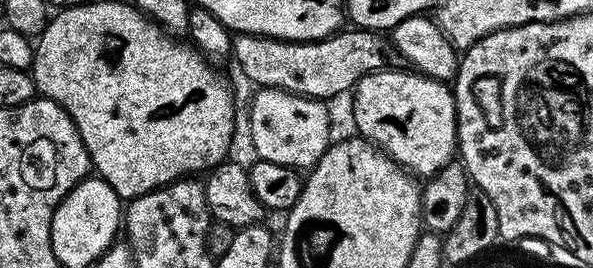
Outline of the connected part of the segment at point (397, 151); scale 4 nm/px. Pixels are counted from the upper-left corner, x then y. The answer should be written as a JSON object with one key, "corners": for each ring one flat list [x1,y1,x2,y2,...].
{"corners":[[385,68,376,70,372,74,365,74,364,77,356,83,350,94,350,99,352,98,352,122,356,125,355,133,359,135,359,137,366,138,372,145,380,147,388,157,394,159,397,164,403,166,405,170,416,176,421,176,420,174,431,176,438,173,445,165,453,161,454,155,458,150,456,145,456,96,445,83,439,82,436,78,427,78,425,74,419,72,407,73,408,74,402,70]]}

